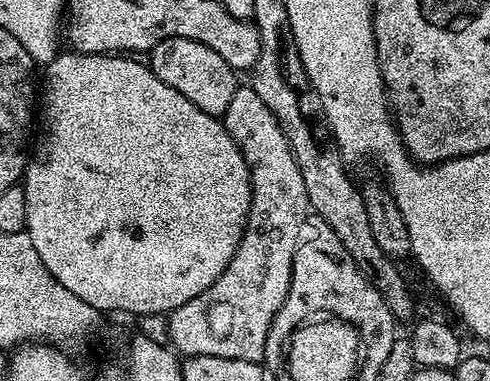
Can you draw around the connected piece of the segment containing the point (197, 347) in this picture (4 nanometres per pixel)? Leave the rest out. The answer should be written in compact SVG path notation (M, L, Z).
M238 87L227 107L223 124L249 169L249 217L235 255L219 279L195 299L168 314L168 344L182 358L222 357L260 362L277 305L290 300L293 260L305 218L310 216L309 196L299 175L295 155L275 115L252 87Z

